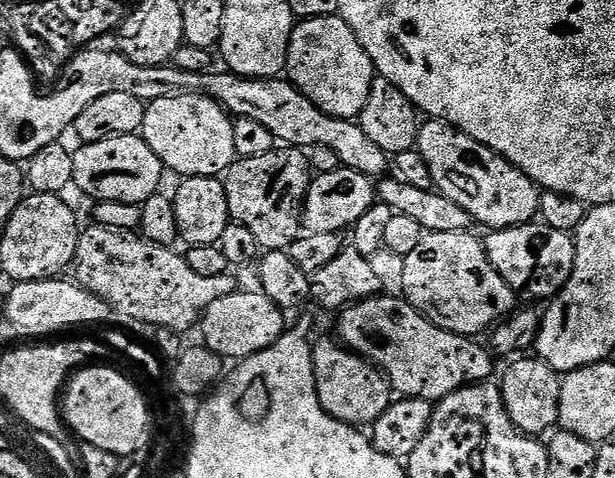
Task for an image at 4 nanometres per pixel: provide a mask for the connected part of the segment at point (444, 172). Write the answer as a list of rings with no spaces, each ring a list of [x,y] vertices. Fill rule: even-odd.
[[[441,119],[427,120],[419,128],[416,148],[419,155],[428,163],[428,171],[432,171],[434,188],[439,193],[448,195],[448,199],[460,203],[460,207],[464,207],[464,211],[468,211],[479,226],[487,225],[485,228],[490,231],[507,229],[517,225],[531,224],[539,216],[539,186],[535,185],[532,179],[528,179],[528,175],[520,172],[507,157],[501,157],[484,143],[459,131],[455,125],[449,125]]]

